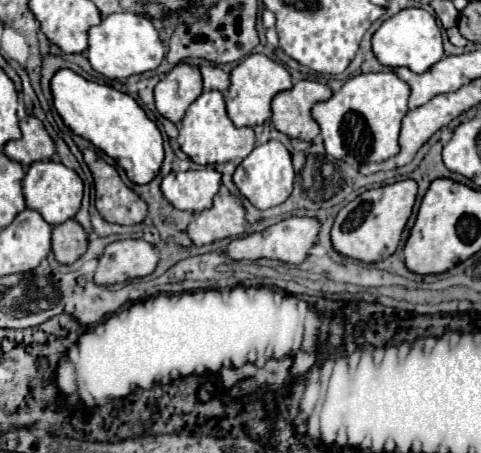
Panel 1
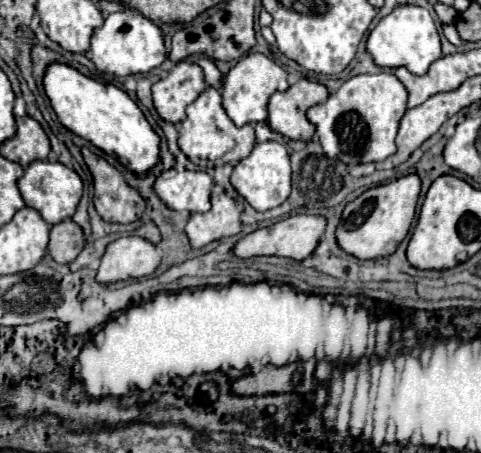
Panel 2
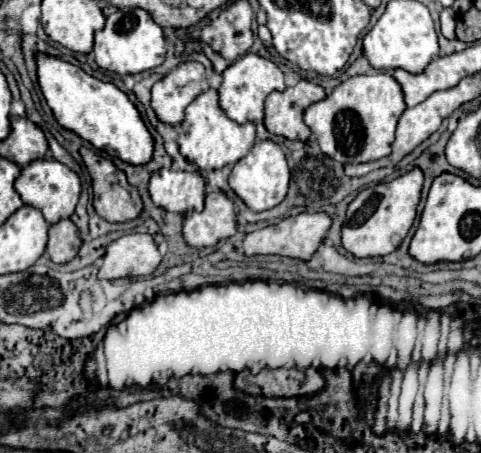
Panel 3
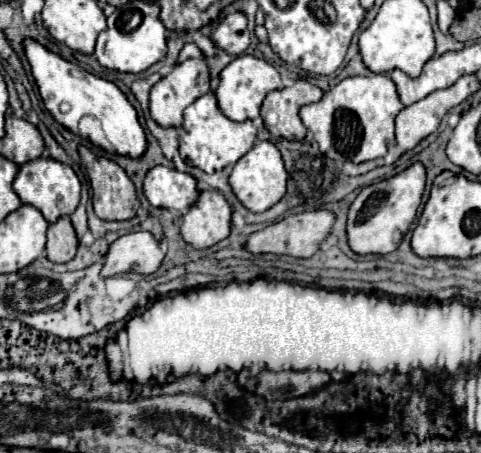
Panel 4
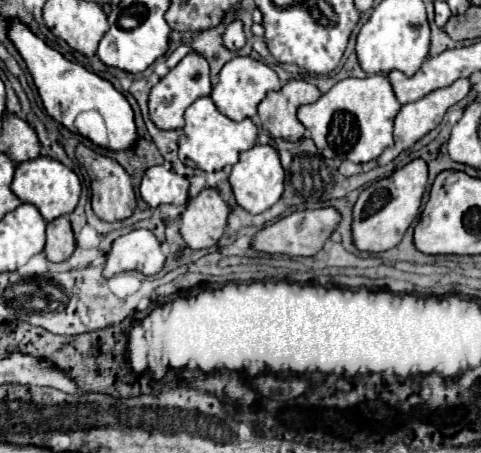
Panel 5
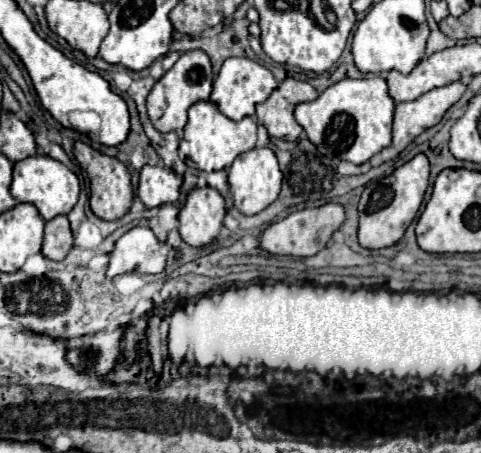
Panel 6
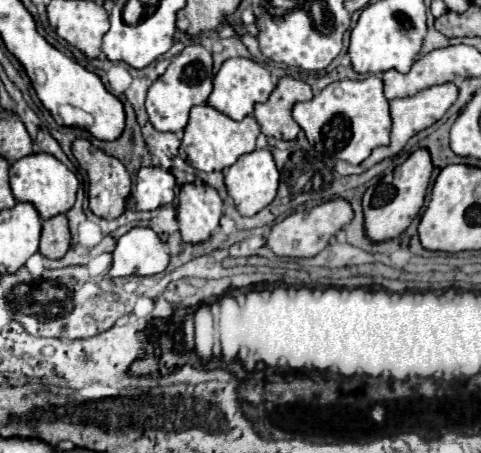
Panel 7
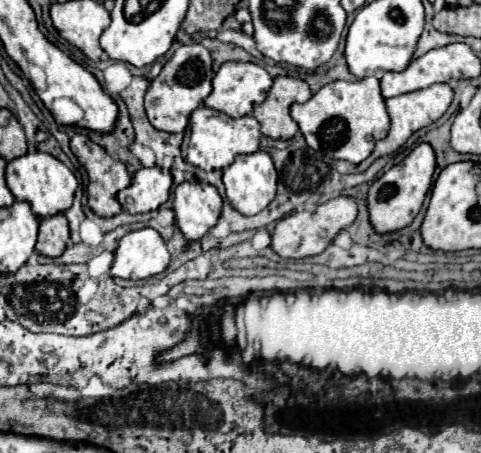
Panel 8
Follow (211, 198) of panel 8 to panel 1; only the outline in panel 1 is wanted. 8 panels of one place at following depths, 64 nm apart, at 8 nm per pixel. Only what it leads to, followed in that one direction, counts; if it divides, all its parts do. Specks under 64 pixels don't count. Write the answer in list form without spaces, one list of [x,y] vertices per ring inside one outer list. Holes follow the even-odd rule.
[[[226,186],[214,196],[214,206],[194,216],[188,224],[188,236],[196,246],[222,238],[236,238],[246,232],[246,212]]]

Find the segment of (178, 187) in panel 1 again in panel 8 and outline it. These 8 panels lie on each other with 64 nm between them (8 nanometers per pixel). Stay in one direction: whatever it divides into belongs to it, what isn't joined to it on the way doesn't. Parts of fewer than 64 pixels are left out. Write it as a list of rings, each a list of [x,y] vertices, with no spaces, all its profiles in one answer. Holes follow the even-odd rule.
[[[140,168],[132,184],[116,194],[120,206],[130,214],[144,214],[156,210],[170,198],[172,176],[164,174],[160,168]]]

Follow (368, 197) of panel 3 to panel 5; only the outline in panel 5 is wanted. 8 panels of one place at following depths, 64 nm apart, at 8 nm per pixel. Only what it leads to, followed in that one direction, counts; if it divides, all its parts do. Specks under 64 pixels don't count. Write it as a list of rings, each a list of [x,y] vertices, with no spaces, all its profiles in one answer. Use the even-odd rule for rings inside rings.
[[[420,158],[398,168],[390,178],[366,186],[354,206],[352,232],[356,248],[364,252],[384,252],[394,248],[402,240],[408,226],[416,220],[426,186],[428,186],[428,166]]]

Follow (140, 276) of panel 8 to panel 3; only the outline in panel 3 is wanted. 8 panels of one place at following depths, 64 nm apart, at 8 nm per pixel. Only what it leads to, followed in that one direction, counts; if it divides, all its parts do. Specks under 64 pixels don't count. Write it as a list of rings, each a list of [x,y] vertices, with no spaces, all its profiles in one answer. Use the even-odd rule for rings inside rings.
[[[126,234],[108,246],[98,278],[114,280],[148,276],[158,268],[160,260],[162,254],[150,234]]]

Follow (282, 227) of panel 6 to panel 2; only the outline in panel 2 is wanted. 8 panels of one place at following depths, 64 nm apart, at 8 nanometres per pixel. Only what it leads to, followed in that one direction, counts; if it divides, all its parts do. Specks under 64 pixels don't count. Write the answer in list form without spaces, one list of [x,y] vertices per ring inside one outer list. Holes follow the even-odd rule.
[[[312,214],[290,216],[290,218],[276,222],[274,226],[268,226],[268,228],[262,228],[262,230],[256,230],[256,232],[250,232],[248,236],[244,236],[234,246],[234,254],[240,258],[276,254],[276,256],[284,256],[284,258],[292,258],[292,260],[306,260],[314,252],[314,248],[318,246],[324,230],[326,230],[324,216],[312,216]]]

